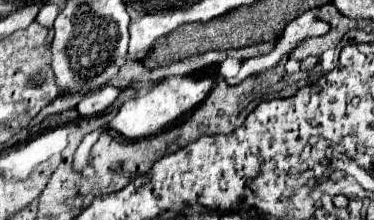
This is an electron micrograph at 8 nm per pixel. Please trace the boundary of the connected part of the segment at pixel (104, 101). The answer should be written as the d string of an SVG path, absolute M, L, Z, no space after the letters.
M103 86L103 90L99 90L93 96L85 96L79 104L77 110L81 116L95 116L101 114L105 108L109 108L113 104L113 100L119 96L119 88L115 86Z

